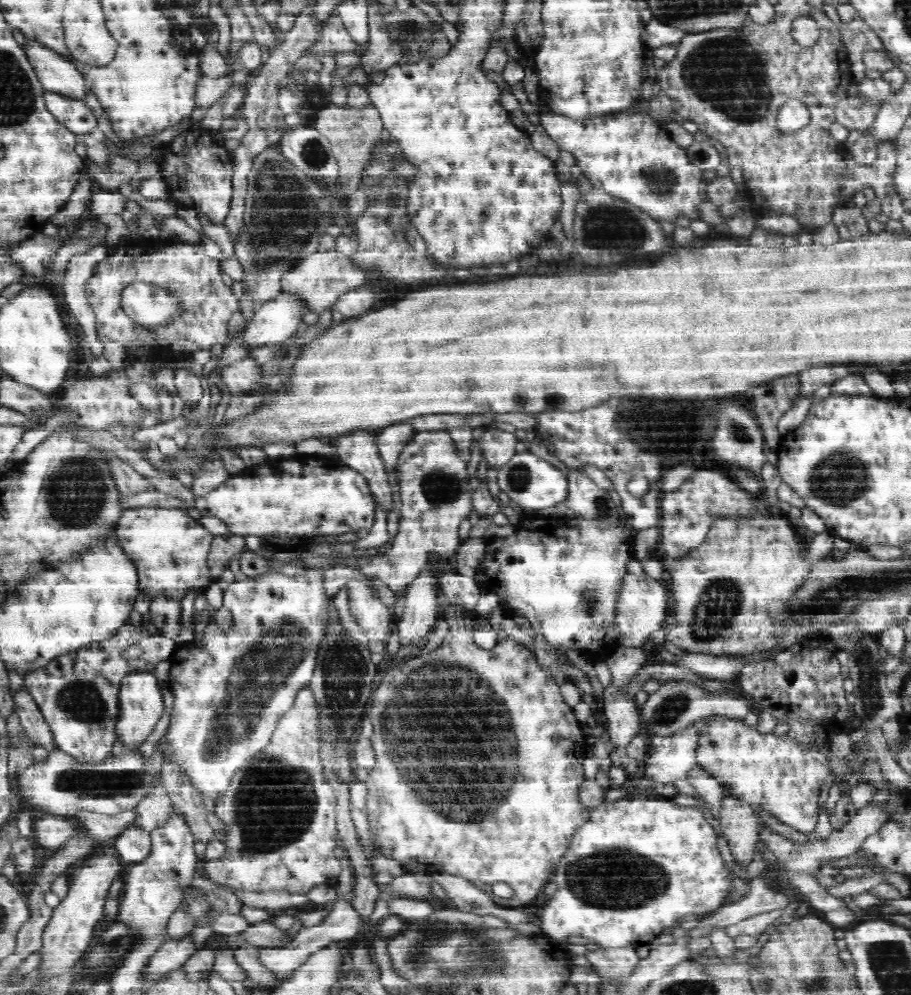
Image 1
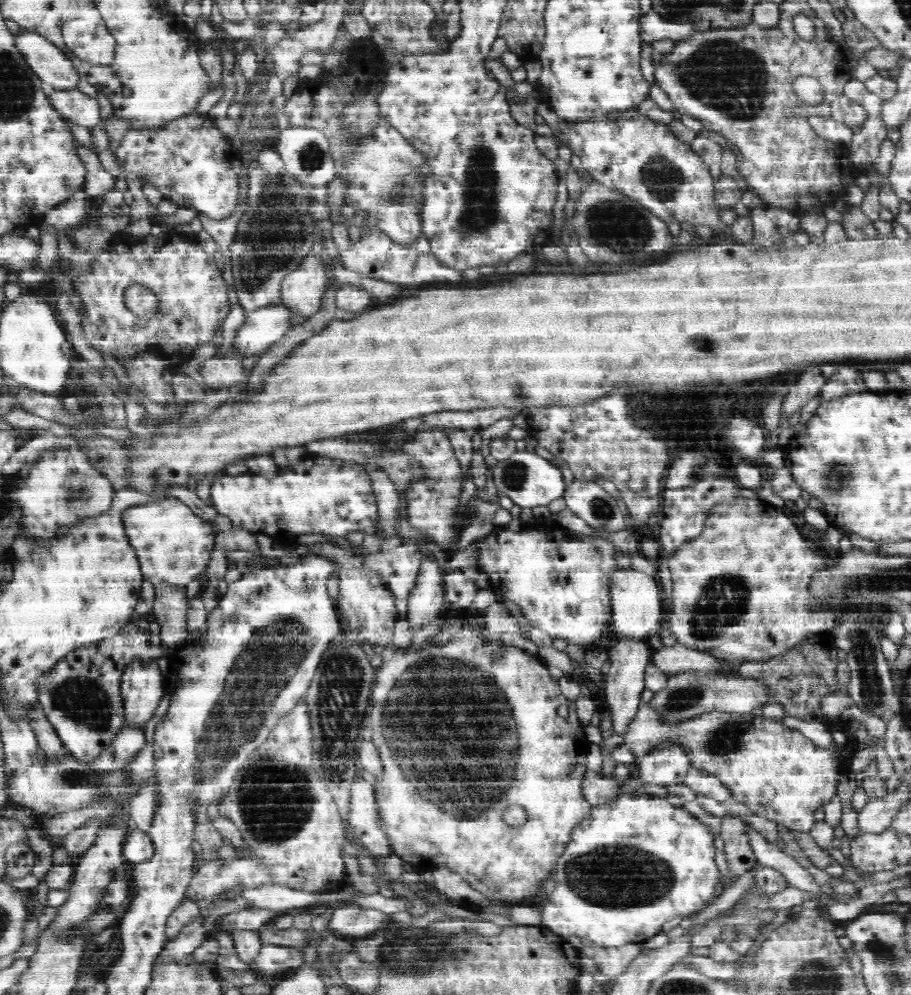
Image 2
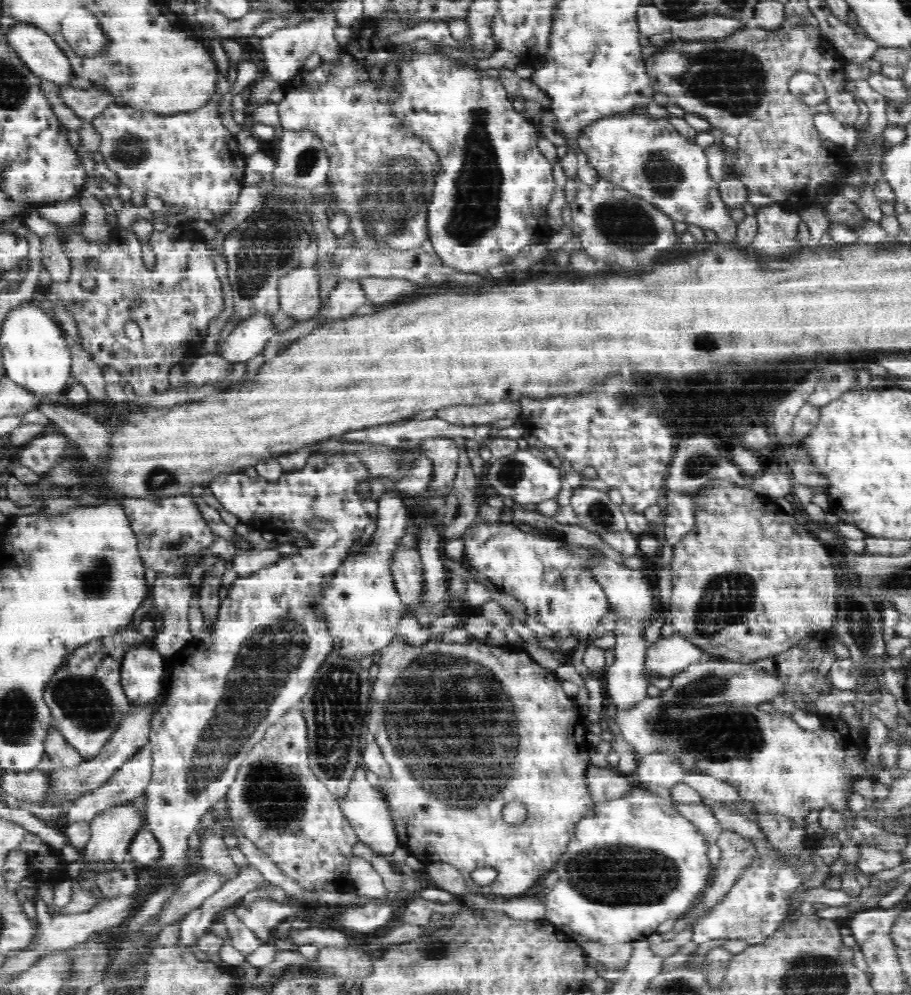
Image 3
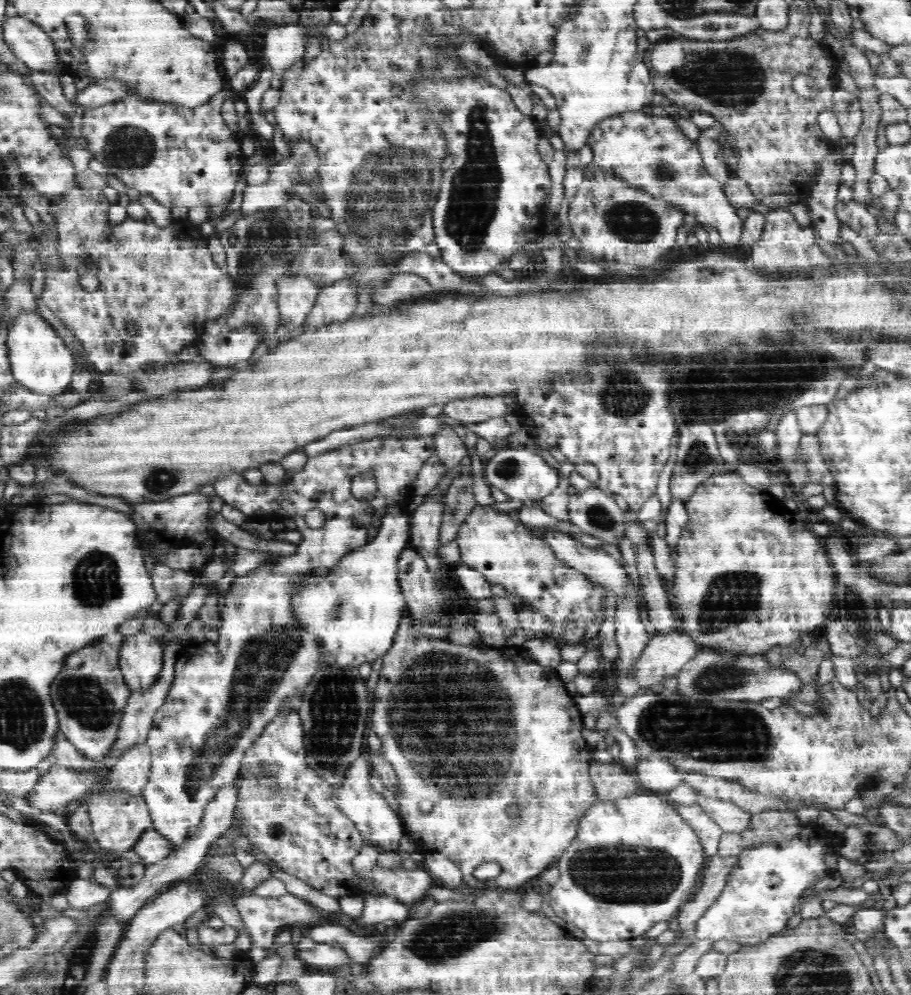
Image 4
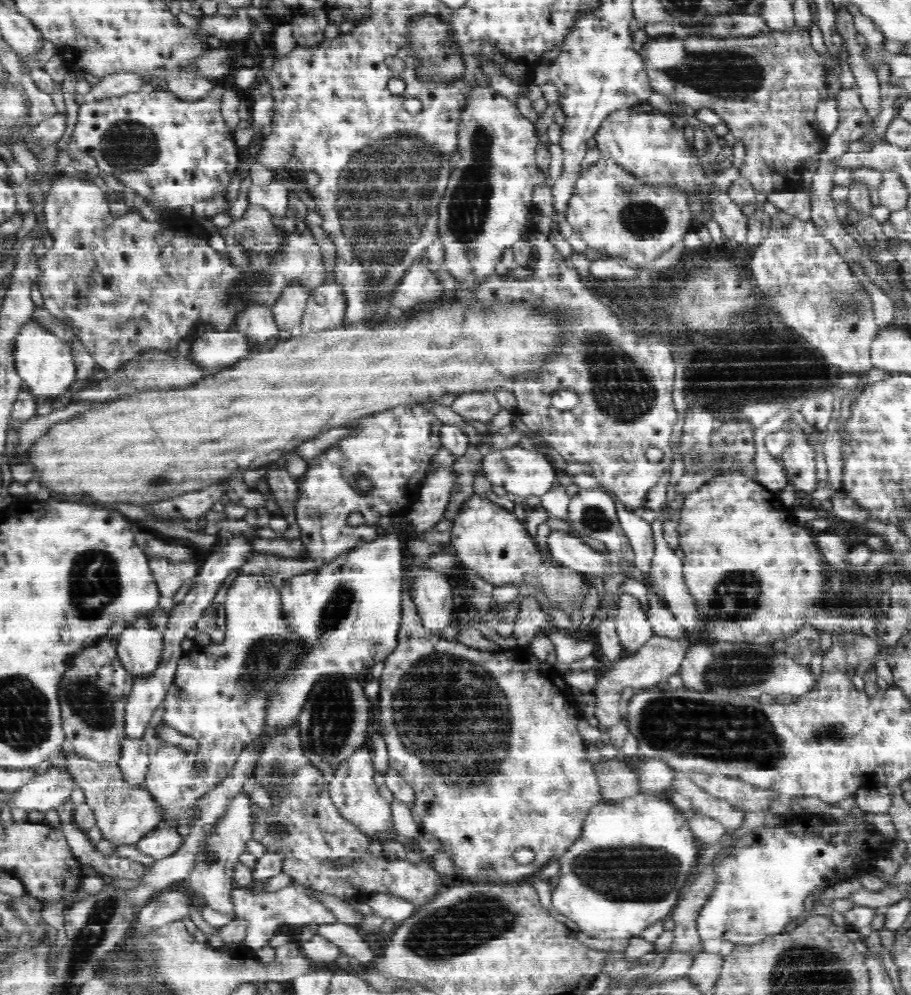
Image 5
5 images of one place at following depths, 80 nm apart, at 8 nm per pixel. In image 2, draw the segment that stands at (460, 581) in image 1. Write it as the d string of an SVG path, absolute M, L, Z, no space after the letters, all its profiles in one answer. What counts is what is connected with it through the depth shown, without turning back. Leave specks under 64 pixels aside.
M462 570L445 572L443 576L446 603L453 608L469 609L473 606L478 587Z

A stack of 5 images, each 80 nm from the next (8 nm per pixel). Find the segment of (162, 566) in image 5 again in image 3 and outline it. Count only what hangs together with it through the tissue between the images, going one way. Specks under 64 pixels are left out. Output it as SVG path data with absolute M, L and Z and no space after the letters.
M164 572L157 573L152 588L153 602L163 620L162 628L155 636L155 648L163 658L167 659L192 645L192 634L190 634L188 625L188 608L190 599L196 595L197 591L192 587L190 576L170 576L170 573Z

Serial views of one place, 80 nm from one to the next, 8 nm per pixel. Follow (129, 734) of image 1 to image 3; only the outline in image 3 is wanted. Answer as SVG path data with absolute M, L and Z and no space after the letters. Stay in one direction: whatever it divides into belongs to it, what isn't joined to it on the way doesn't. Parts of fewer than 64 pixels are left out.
M134 644L124 654L121 684L131 707L144 709L155 702L164 685L166 658L147 644Z

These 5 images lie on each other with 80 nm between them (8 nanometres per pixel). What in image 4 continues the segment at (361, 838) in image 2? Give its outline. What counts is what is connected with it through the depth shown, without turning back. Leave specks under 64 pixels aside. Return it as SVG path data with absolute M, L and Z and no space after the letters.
M356 758L347 774L343 784L332 788L332 800L338 808L356 825L361 832L365 843L370 846L377 846L380 850L397 850L402 840L403 823L396 812L392 810L387 794L376 793L370 785L372 766L364 759Z

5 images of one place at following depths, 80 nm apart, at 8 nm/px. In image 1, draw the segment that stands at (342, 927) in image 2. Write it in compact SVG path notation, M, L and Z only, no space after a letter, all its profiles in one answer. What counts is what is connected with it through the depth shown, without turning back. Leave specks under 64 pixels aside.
M341 897L335 899L330 905L328 917L319 926L304 927L297 932L297 935L286 944L279 947L264 948L259 947L259 961L268 967L278 979L286 979L292 976L292 973L302 966L311 954L318 952L321 948L327 947L332 942L346 942L354 941L354 937L361 931L362 927L371 926L372 928L378 926L391 913L388 909L388 901L379 898L375 902L374 910L372 910L371 920L366 923L358 911L351 905L349 898Z

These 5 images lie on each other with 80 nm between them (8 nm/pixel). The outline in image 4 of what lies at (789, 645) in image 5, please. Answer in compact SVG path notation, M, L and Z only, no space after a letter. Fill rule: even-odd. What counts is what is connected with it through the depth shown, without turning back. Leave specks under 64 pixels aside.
M824 627L800 636L791 646L775 647L766 652L766 660L774 667L792 670L803 686L812 686L816 674L826 668L831 655ZM824 664L824 668L822 668Z

